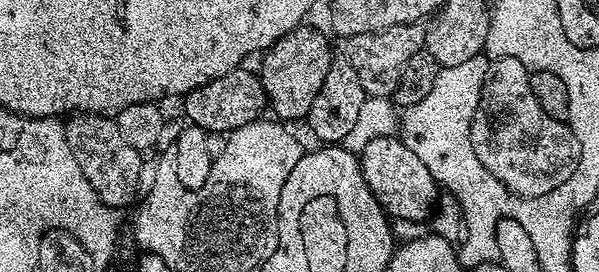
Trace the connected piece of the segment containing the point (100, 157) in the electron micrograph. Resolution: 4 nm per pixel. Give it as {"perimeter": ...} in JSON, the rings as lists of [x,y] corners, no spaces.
{"perimeter":[[[76,113],[64,123],[64,132],[70,145],[70,153],[74,153],[82,173],[86,173],[86,181],[90,181],[94,193],[98,193],[98,197],[106,206],[121,209],[120,207],[126,206],[132,198],[133,200],[137,198],[142,155],[134,149],[134,145],[129,145],[122,138],[122,132],[118,130],[115,118]]]}

